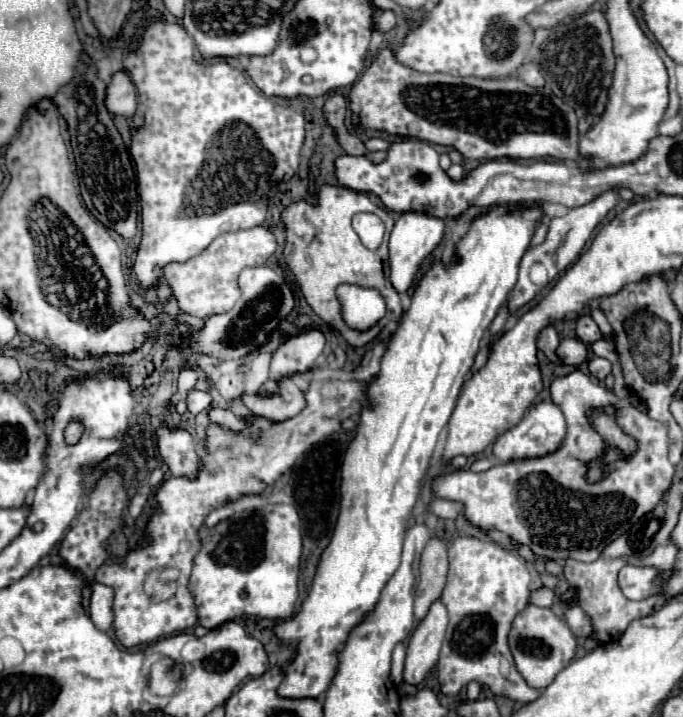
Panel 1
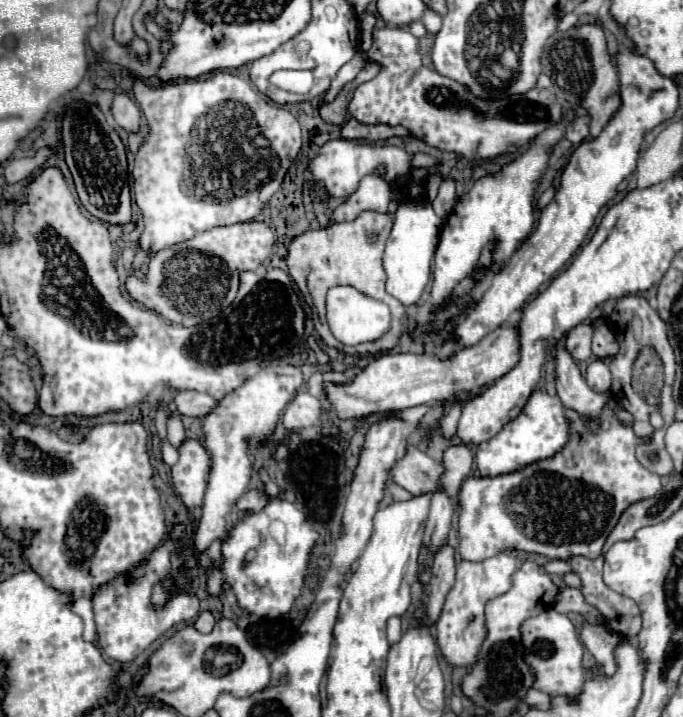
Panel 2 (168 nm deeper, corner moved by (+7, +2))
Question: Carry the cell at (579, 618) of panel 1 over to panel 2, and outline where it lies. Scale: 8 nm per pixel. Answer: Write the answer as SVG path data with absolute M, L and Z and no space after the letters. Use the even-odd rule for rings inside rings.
M586 623L580 629L582 643L586 649L594 655L596 663L600 665L600 671L604 677L612 677L616 673L616 659L614 659L614 649L618 645L618 635L610 631L604 625L590 625Z

